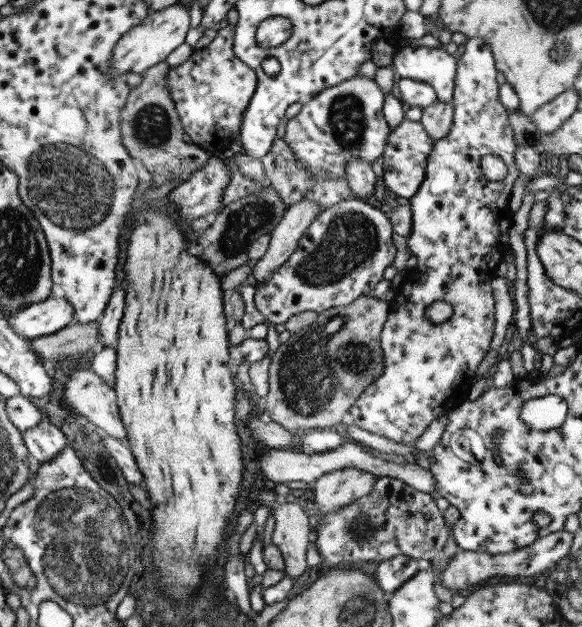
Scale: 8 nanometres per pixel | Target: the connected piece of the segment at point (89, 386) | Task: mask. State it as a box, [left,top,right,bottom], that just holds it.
[63,368,125,442]

